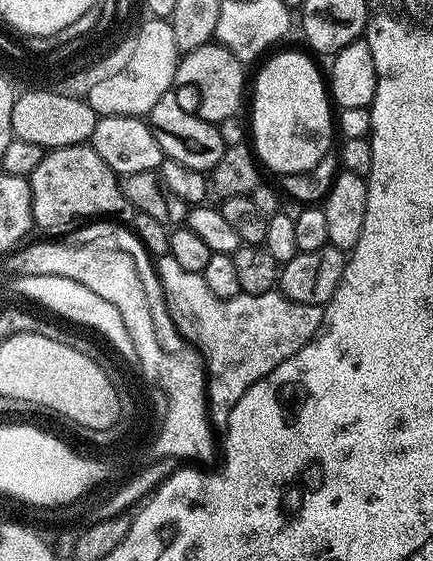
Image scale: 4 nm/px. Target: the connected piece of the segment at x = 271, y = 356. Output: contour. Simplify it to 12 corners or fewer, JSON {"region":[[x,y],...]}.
{"region":[[169,253],[167,312],[205,361],[207,413],[298,354],[322,307],[276,289],[215,296]]}

